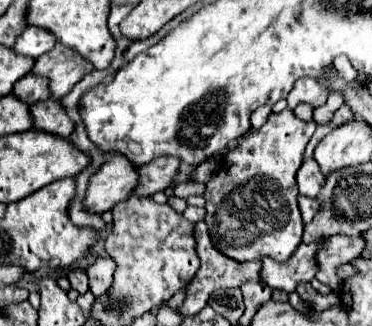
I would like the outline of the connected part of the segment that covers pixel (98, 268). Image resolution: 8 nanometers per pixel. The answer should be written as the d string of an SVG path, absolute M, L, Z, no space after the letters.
M97 257L95 263L87 267L89 289L95 297L107 293L111 281L113 281L113 271L115 271L115 261L111 257Z

